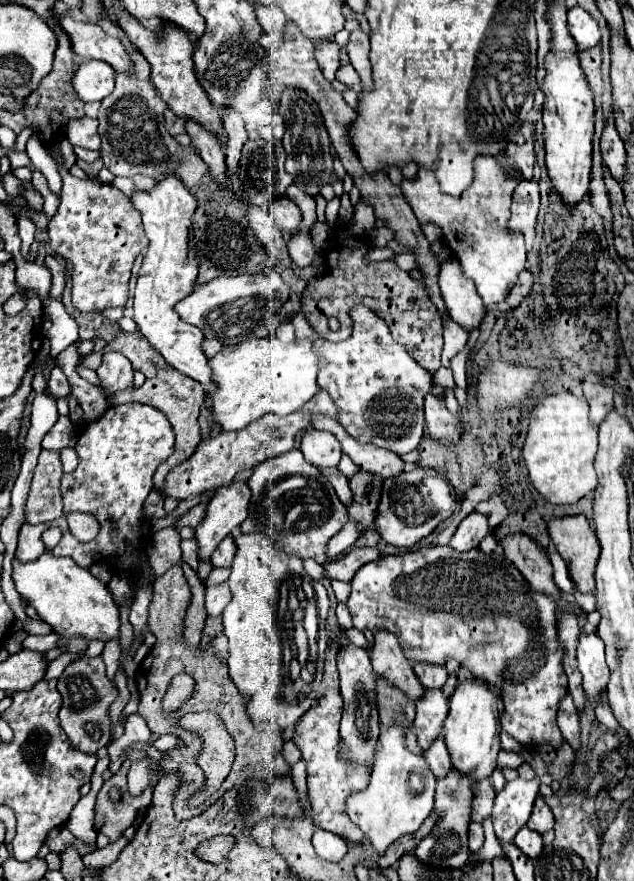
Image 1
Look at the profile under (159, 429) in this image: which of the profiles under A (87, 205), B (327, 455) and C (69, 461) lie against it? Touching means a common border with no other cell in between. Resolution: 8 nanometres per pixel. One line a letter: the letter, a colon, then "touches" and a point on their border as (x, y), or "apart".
A: apart
B: apart
C: touches (77, 462)

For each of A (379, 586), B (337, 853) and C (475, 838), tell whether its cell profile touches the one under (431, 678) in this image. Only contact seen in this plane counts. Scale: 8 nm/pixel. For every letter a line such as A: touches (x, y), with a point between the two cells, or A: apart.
A: touches (429, 662)
B: apart
C: apart

